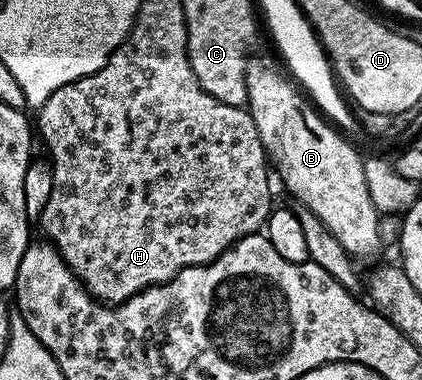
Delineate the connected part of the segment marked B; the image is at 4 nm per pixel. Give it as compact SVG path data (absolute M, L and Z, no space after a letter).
M247 62L246 107L252 121L256 121L256 133L260 133L260 141L264 145L277 178L278 175L282 178L283 185L299 199L297 202L301 206L316 213L316 217L320 217L320 221L324 221L324 225L328 225L332 237L336 237L336 241L340 241L340 245L351 257L376 254L382 247L378 232L380 212L372 205L372 197L368 197L368 185L364 181L363 156L358 156L357 149L345 139L347 136L335 130L311 106L307 96L289 78L286 79L281 79L272 68L265 67L262 63Z

